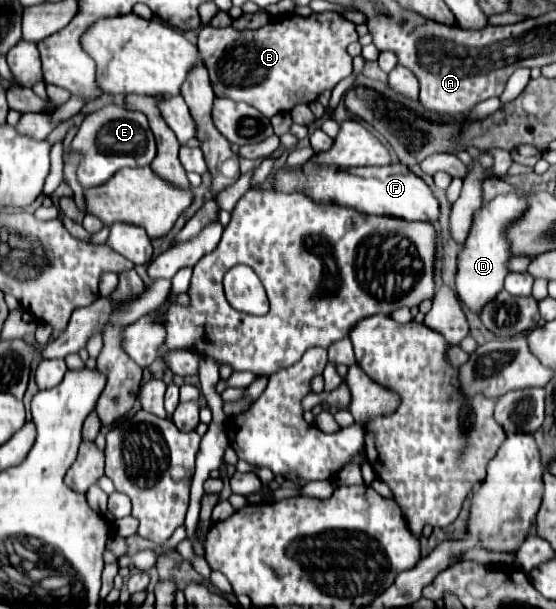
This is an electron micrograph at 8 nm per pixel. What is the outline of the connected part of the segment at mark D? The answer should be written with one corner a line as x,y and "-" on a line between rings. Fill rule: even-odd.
506,194
506,196
496,196
492,202
484,204
474,216
470,236
462,246
458,258
458,274
456,274
456,292
460,300
474,312
482,310
482,306
490,302
490,298
494,298
498,290
502,290
504,276
508,274
506,262
510,260
510,248
508,242
504,240
504,230
510,222
514,222
514,218
522,216
524,206
526,200
522,196

